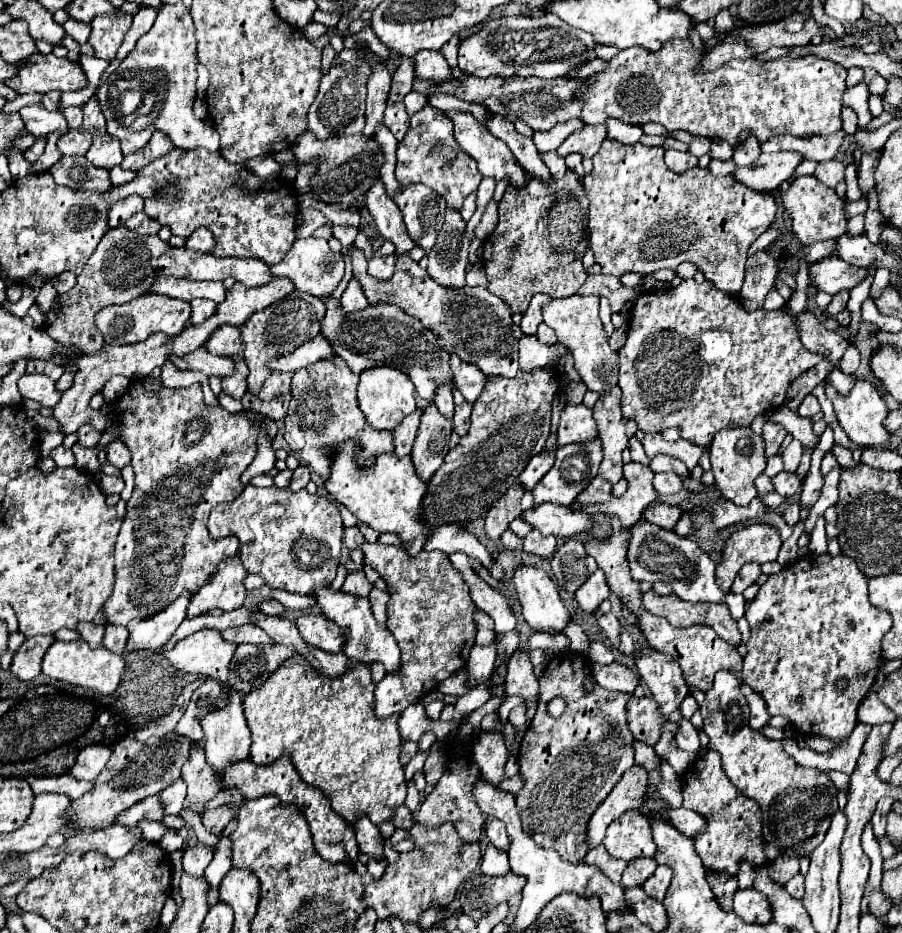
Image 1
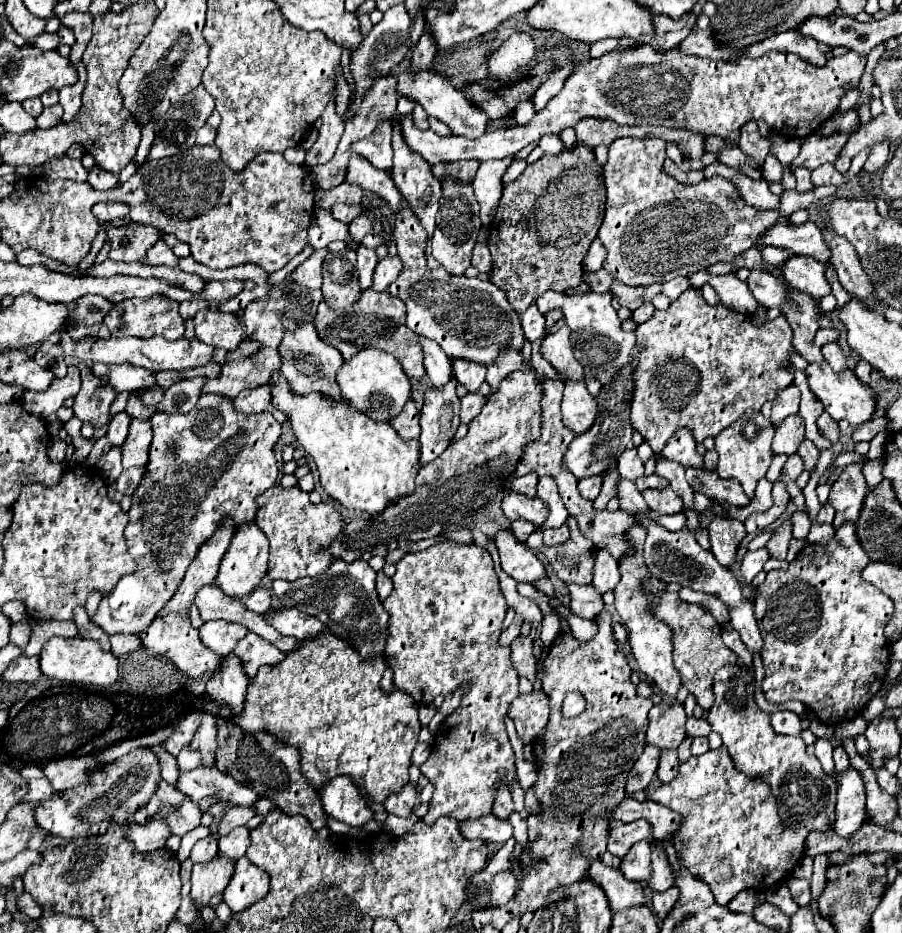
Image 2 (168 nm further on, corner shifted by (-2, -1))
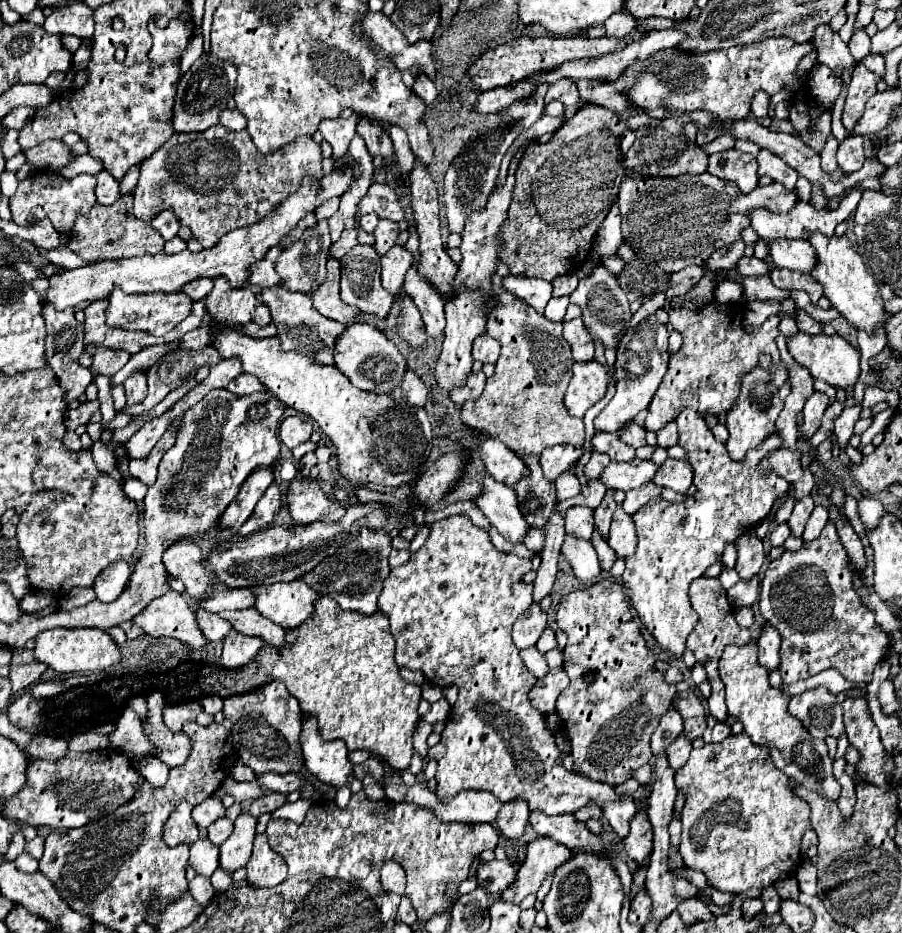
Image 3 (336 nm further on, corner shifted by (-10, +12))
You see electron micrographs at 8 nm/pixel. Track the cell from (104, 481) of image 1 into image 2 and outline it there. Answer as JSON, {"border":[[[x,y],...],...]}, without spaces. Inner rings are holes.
{"border":[[[132,467],[132,469],[126,469],[122,471],[122,475],[116,479],[116,489],[122,493],[122,495],[132,495],[136,485],[140,483],[144,475],[144,467]]]}

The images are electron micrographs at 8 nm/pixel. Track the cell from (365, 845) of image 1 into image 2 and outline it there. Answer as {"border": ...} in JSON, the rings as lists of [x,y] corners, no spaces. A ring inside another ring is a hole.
{"border":[[[332,779],[332,783],[320,791],[320,797],[326,815],[350,827],[364,827],[374,817],[374,811],[366,805],[364,797],[350,779]]]}

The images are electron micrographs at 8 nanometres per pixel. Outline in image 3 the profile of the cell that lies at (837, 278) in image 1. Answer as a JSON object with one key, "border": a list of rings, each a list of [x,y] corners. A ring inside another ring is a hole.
{"border":[[[770,240],[768,248],[776,268],[808,272],[810,266],[816,264],[816,254],[804,240]]]}

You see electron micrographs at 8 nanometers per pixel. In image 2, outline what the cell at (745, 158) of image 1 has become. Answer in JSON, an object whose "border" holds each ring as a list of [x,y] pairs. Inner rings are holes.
{"border":[[[754,121],[746,123],[740,129],[740,151],[746,153],[756,165],[760,165],[764,161],[764,157],[768,155],[768,147],[772,144],[772,140],[764,138],[758,133],[758,127]]]}

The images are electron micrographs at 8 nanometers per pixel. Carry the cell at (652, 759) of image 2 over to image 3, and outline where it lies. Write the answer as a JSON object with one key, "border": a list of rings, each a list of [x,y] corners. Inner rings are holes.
{"border":[[[670,706],[664,712],[664,716],[662,716],[662,720],[660,720],[658,728],[656,728],[656,732],[652,734],[652,752],[658,754],[660,750],[664,750],[668,744],[674,742],[674,738],[678,734],[682,734],[682,730],[684,730],[684,720],[682,720],[680,712],[674,706]]]}

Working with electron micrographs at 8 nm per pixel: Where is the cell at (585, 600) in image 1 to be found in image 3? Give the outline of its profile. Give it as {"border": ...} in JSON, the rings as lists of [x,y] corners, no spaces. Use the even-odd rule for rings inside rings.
{"border":[[[618,506],[614,512],[608,544],[616,550],[616,556],[622,556],[622,558],[628,558],[628,554],[636,550],[636,526],[632,516],[626,514],[622,506]]]}

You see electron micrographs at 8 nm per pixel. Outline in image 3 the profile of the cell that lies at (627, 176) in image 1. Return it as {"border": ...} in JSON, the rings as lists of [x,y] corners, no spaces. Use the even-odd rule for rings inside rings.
{"border":[[[708,172],[680,178],[638,178],[626,174],[618,194],[624,240],[634,248],[638,258],[652,262],[670,274],[680,272],[690,264],[706,264],[714,250],[740,240],[742,230],[750,226],[750,208],[764,206],[774,212],[790,212],[798,200],[794,190],[788,190],[778,182],[742,194],[738,186],[722,182]]]}

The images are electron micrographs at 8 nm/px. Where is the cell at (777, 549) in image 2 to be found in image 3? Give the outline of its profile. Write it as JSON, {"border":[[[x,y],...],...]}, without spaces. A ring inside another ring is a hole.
{"border":[[[812,496],[796,502],[794,512],[792,512],[790,520],[788,520],[794,536],[802,536],[802,534],[804,534],[804,526],[806,526],[806,522],[808,522],[812,510],[814,510],[814,500],[812,500]]]}

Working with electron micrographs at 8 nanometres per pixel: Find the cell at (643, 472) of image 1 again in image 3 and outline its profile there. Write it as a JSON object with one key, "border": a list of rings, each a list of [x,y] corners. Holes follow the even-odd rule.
{"border":[[[630,422],[626,428],[622,428],[618,432],[618,436],[622,438],[622,442],[628,442],[634,448],[640,448],[646,444],[646,430],[642,426],[638,426],[636,422]]]}

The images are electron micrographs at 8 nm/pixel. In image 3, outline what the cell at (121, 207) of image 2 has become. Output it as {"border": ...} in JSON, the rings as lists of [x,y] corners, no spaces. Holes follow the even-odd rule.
{"border":[[[100,170],[96,174],[96,200],[100,204],[112,204],[116,202],[118,196],[120,196],[120,188],[116,178],[112,178],[112,174],[108,174],[106,170]]]}

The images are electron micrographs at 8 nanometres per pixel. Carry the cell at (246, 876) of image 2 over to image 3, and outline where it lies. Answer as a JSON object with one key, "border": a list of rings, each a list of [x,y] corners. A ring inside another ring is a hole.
{"border":[[[256,834],[252,858],[246,864],[248,880],[252,886],[278,886],[286,880],[286,862],[278,856],[266,840],[266,834]]]}

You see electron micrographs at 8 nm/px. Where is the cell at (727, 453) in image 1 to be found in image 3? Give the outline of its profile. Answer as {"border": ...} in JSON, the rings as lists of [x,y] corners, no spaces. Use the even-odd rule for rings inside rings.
{"border":[[[754,366],[740,382],[740,396],[736,400],[736,404],[732,406],[732,410],[728,412],[728,420],[726,420],[726,426],[728,426],[728,432],[730,432],[730,438],[726,442],[726,448],[728,448],[728,454],[732,460],[744,460],[746,452],[750,448],[756,448],[768,434],[772,434],[774,430],[774,422],[780,414],[780,410],[784,408],[780,396],[778,396],[778,386],[772,384],[772,378],[768,374],[766,368],[762,366]]]}

